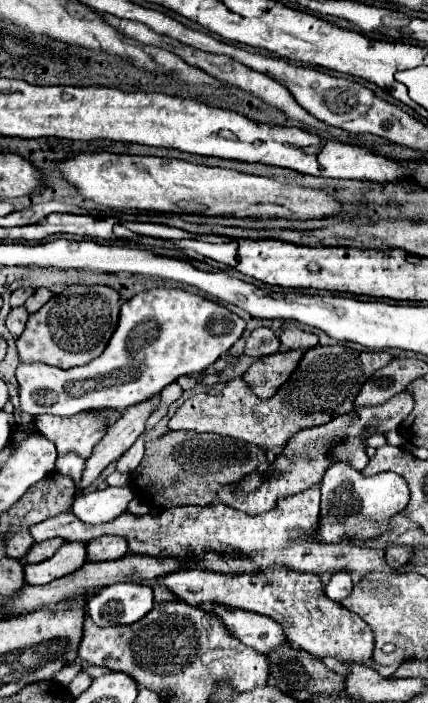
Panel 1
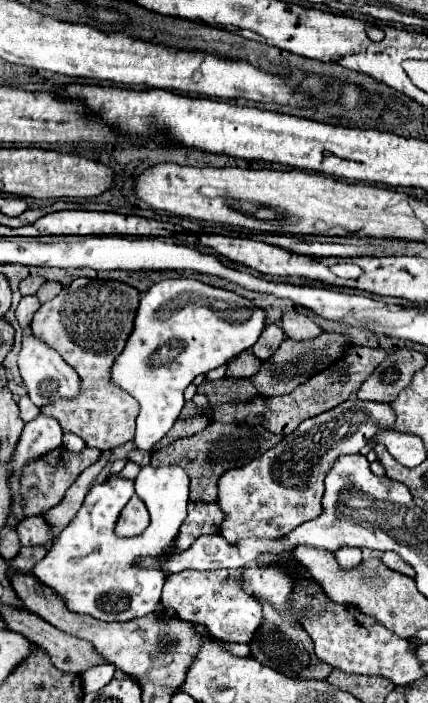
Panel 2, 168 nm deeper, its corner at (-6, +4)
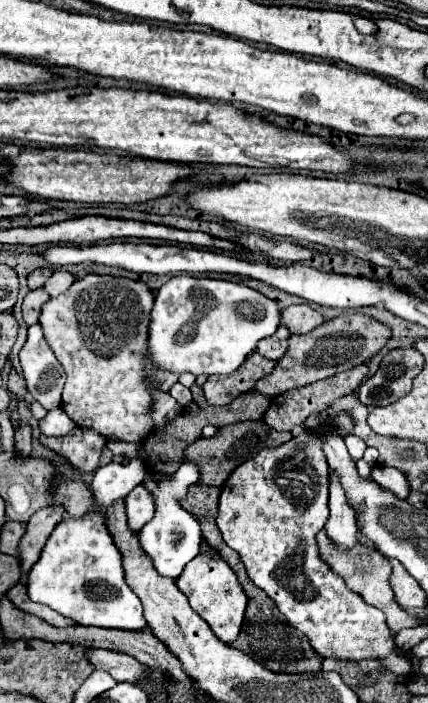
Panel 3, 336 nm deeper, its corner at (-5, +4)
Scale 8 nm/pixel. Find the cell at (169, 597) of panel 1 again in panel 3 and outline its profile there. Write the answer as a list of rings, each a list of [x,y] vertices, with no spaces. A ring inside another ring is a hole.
[[[201,552],[199,556],[195,556],[195,560],[191,560],[191,564],[187,564],[183,574],[175,582],[179,584],[179,590],[189,598],[191,608],[209,624],[209,628],[221,642],[229,644],[231,640],[235,640],[235,636],[239,636],[247,596],[237,582],[235,572],[231,572],[225,560],[211,552]]]

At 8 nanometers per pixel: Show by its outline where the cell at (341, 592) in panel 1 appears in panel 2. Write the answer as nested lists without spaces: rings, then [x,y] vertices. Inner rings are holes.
[[[340,548],[340,550],[336,550],[336,560],[338,560],[338,564],[340,564],[340,568],[344,570],[344,572],[348,572],[348,570],[352,570],[352,568],[356,568],[360,562],[362,562],[362,552],[360,552],[360,548]]]

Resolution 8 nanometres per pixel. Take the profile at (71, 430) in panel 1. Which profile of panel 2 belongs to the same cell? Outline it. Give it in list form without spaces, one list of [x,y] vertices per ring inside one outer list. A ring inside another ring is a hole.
[[[76,278],[48,304],[42,304],[32,320],[32,336],[54,348],[66,364],[76,368],[84,392],[76,400],[60,400],[42,406],[40,412],[60,422],[64,432],[80,436],[88,448],[116,448],[134,438],[138,404],[124,390],[110,382],[112,360],[122,352],[140,302],[140,292],[124,282]]]

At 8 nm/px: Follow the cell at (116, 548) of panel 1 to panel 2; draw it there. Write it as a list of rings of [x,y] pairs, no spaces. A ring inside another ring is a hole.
[[[132,496],[132,500],[124,506],[116,522],[114,534],[122,538],[132,538],[142,534],[148,528],[148,524],[150,524],[150,514],[146,510],[146,504],[138,496]]]

